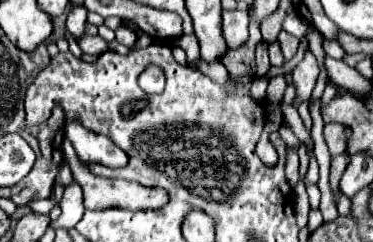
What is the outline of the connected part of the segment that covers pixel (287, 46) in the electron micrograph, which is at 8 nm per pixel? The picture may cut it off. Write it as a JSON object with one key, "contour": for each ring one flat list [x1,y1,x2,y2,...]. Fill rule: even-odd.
{"contour":[[281,30,277,40,279,40,279,44,281,44,281,50,283,50,283,56,285,56,285,60,291,60,291,58,295,56,295,52,297,52,299,38,295,38,293,34,289,34,289,32]]}

